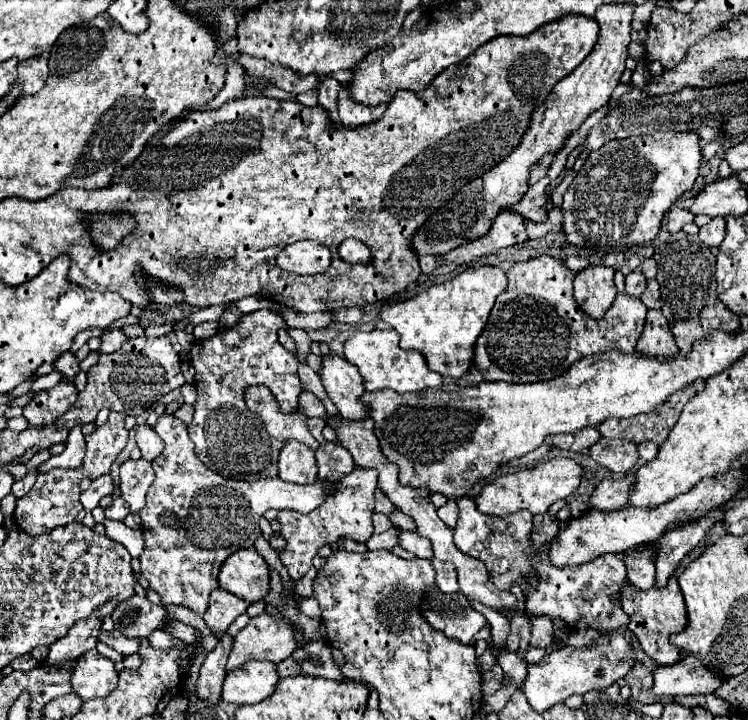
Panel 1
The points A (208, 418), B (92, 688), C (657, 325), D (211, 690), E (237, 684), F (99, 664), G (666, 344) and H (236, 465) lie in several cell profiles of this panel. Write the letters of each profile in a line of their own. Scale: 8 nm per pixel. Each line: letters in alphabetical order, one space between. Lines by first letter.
A H
B F
C G
D
E

